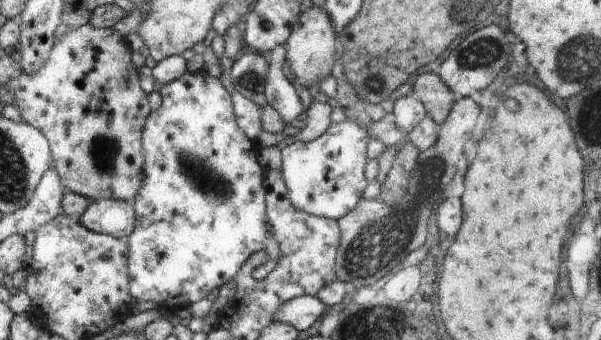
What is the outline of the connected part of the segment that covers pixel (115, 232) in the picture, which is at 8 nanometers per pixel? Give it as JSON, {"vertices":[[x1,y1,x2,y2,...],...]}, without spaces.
{"vertices":[[109,198,91,201,79,220,91,231,126,240,133,231,135,216,133,203]]}

